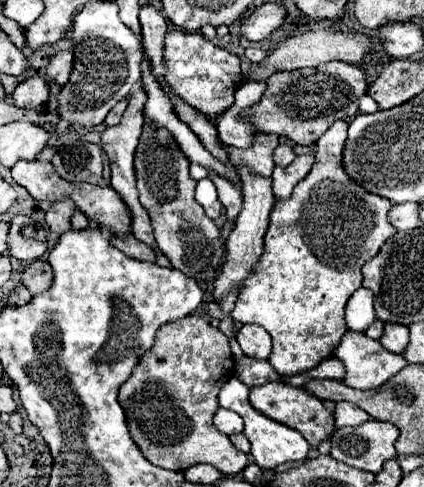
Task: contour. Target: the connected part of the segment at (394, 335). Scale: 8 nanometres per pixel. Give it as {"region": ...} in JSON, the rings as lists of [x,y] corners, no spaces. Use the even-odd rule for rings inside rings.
{"region":[[[386,324],[384,336],[380,338],[384,348],[388,348],[394,354],[402,354],[408,346],[408,328],[402,324]]]}

